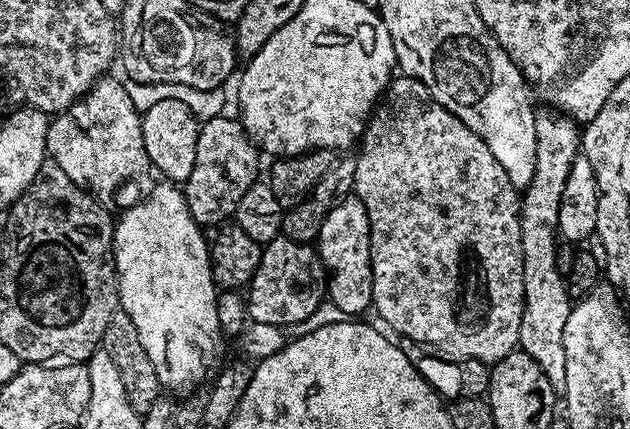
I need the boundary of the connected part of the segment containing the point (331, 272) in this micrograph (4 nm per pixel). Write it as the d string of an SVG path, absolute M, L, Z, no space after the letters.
M355 196L341 198L336 207L324 217L318 239L320 261L326 271L327 301L341 310L346 316L360 316L364 309L372 306L372 261L370 260L370 224L366 216L366 208Z

